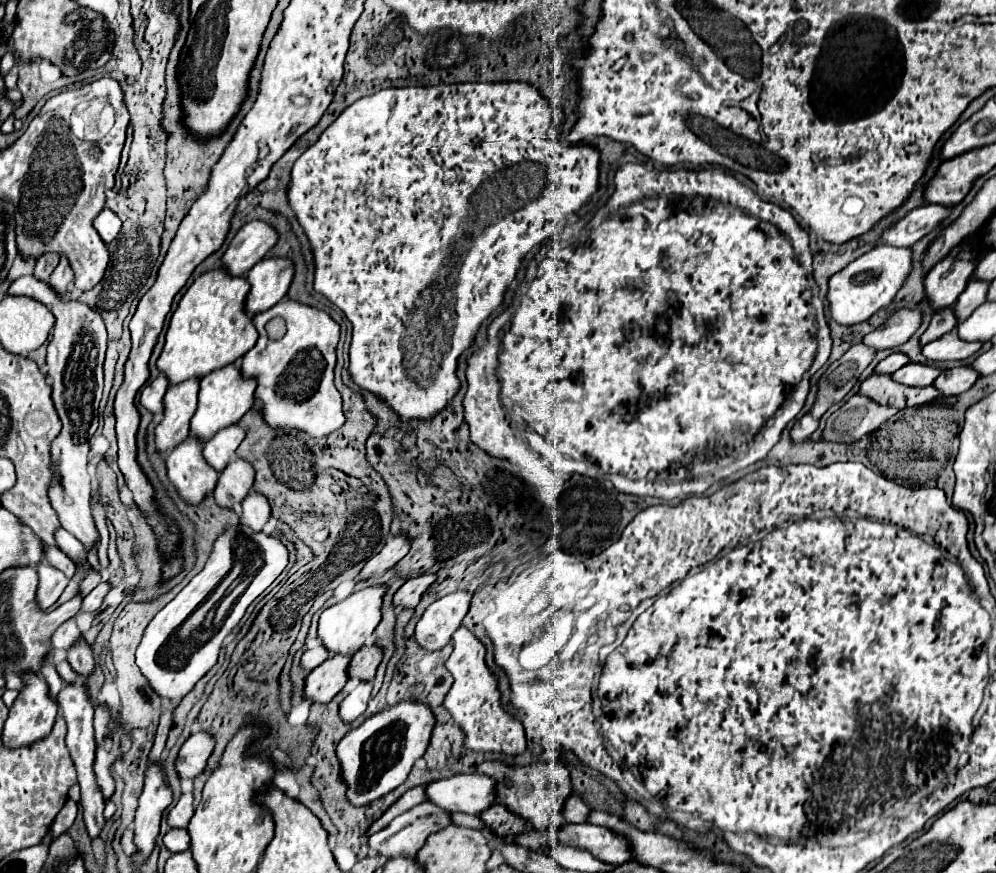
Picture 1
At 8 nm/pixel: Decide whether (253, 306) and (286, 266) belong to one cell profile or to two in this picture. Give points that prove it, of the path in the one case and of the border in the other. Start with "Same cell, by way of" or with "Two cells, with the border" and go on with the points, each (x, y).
Same cell, by way of (264, 303), (275, 271)

